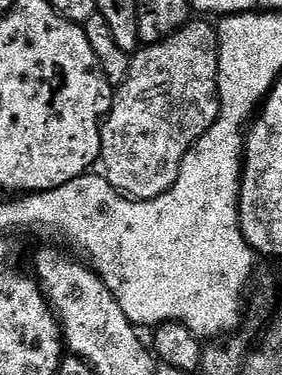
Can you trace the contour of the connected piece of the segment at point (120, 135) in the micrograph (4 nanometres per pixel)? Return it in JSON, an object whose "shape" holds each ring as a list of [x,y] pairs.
{"shape":[[[192,18],[177,32],[170,34],[157,44],[141,47],[132,56],[130,74],[126,82],[115,89],[112,109],[104,117],[100,130],[100,158],[104,164],[102,174],[125,198],[134,200],[153,200],[178,178],[182,170],[182,158],[196,145],[198,138],[214,126],[220,113],[220,95],[218,94],[218,58],[220,57],[220,34],[215,23],[207,24],[207,19]]]}

